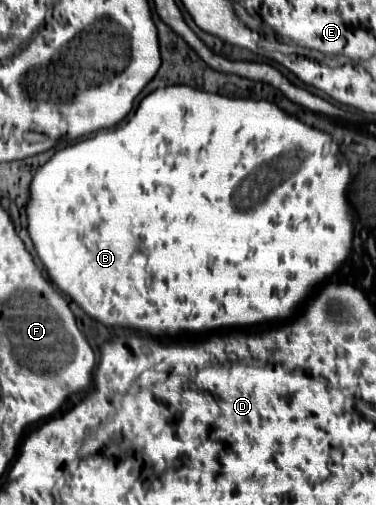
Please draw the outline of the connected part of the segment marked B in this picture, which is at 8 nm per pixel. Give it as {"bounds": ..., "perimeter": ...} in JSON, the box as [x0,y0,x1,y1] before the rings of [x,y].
{"bounds":[26,85,354,337],"perimeter":[[[170,85],[146,95],[126,123],[114,129],[102,129],[94,137],[56,151],[56,155],[36,171],[26,205],[28,235],[50,283],[66,293],[88,317],[102,325],[134,329],[152,337],[178,337],[186,333],[194,335],[232,327],[242,329],[262,323],[278,323],[292,319],[314,289],[348,261],[354,239],[354,215],[346,197],[350,181],[350,163],[342,155],[338,143],[334,143],[334,137],[302,123],[294,115],[288,115],[278,105],[266,99],[230,99],[194,87]]]}

